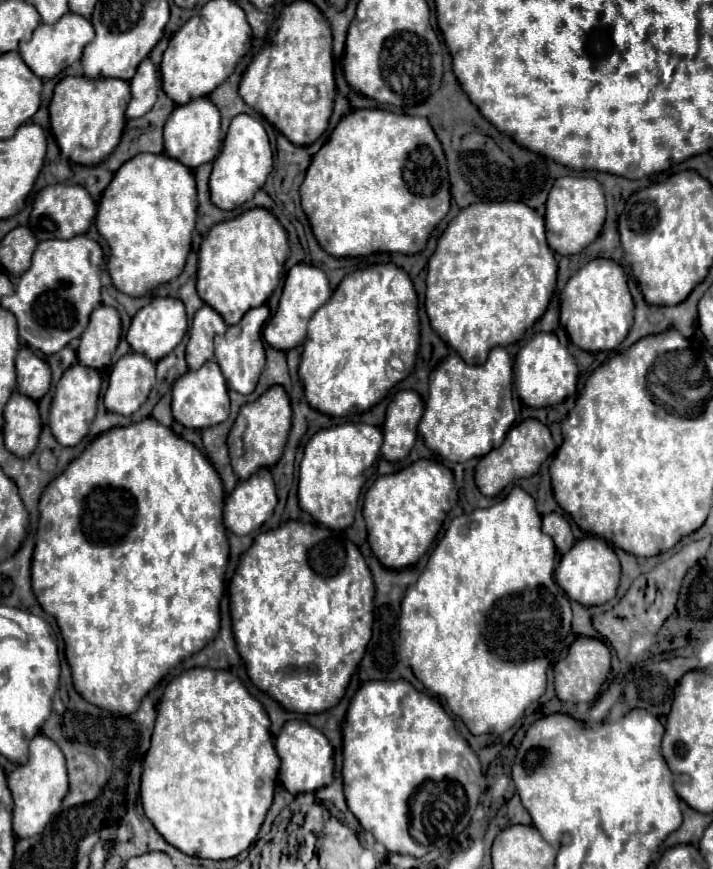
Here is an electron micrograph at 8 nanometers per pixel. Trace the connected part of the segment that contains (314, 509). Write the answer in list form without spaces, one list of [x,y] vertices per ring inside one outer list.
[[[344,423],[318,431],[304,449],[300,463],[298,503],[318,523],[342,531],[352,525],[360,491],[370,475],[376,473],[382,431],[366,423]]]

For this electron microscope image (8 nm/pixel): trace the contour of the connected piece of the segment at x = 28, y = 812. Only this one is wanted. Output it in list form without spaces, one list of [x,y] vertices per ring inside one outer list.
[[[42,733],[30,741],[30,759],[26,765],[16,767],[8,775],[8,787],[14,797],[14,833],[18,837],[32,837],[42,833],[50,817],[60,809],[64,795],[68,793],[66,761],[60,747]]]

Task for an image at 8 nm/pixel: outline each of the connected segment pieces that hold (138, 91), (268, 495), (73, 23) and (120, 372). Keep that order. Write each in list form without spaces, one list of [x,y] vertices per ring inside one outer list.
[[[148,57],[140,63],[134,79],[130,81],[130,87],[132,87],[132,101],[128,103],[126,117],[128,119],[142,117],[156,103],[156,91],[158,91],[156,67],[154,67],[154,63]]]
[[[268,469],[256,471],[226,497],[224,525],[234,535],[248,535],[268,521],[276,507],[276,489]]]
[[[66,13],[54,25],[40,23],[34,29],[32,39],[26,43],[24,41],[20,43],[20,55],[22,55],[24,63],[32,69],[32,73],[36,73],[40,79],[52,79],[62,69],[70,67],[74,61],[78,61],[82,57],[82,51],[92,41],[92,37],[94,37],[94,29],[92,29],[92,23],[88,19],[84,19],[76,13]]]
[[[126,353],[118,359],[110,373],[110,385],[104,395],[104,405],[110,413],[130,417],[148,399],[156,381],[156,365],[140,353]]]

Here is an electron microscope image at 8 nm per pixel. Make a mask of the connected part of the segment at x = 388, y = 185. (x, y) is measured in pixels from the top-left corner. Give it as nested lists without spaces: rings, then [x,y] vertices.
[[[356,109],[340,119],[328,143],[312,157],[312,165],[300,185],[302,209],[310,225],[314,213],[314,237],[332,257],[366,257],[378,251],[414,255],[426,247],[432,229],[450,209],[450,183],[442,181],[444,167],[446,157],[426,117],[396,115],[382,109]]]

